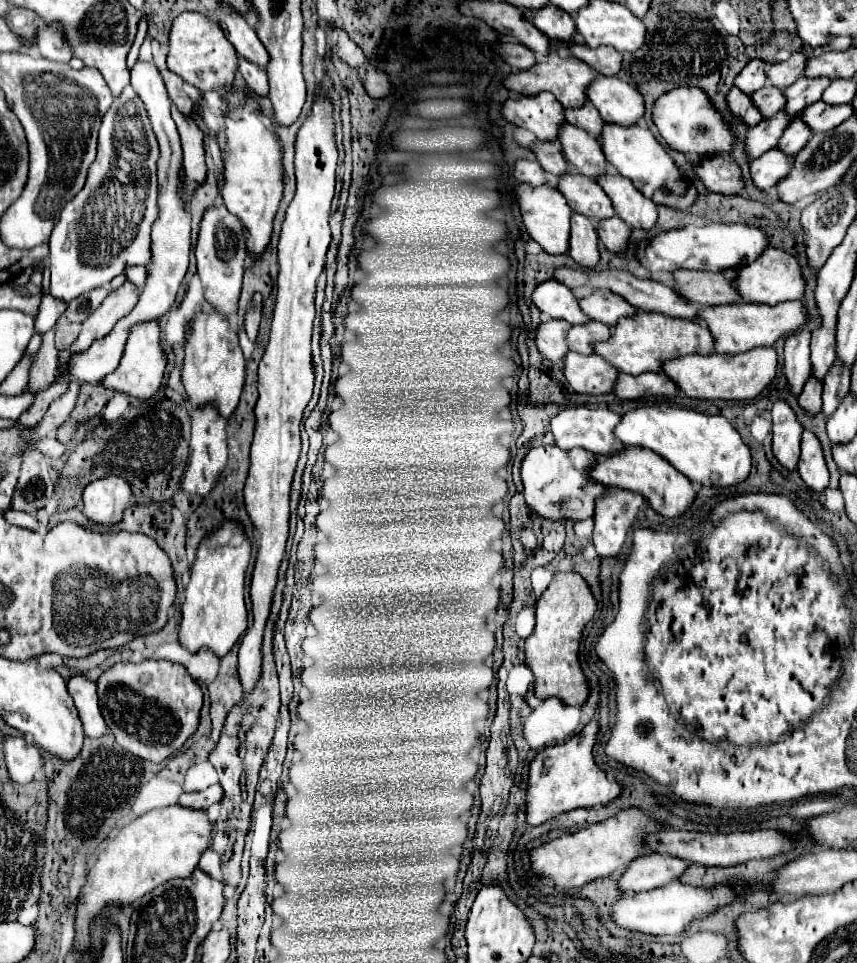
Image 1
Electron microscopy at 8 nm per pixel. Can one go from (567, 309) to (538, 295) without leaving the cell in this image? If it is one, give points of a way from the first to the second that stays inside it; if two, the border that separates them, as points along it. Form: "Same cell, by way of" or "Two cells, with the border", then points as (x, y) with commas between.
Same cell, by way of (552, 306)

